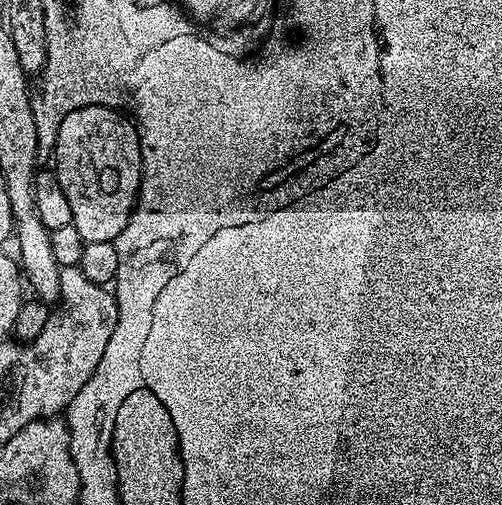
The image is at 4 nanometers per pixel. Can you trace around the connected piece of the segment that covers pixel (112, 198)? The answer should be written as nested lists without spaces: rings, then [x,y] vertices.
[[[101,104],[82,106],[62,118],[62,126],[56,135],[54,171],[58,178],[58,186],[62,186],[62,194],[66,194],[66,202],[70,202],[72,224],[78,234],[82,234],[85,244],[115,242],[118,234],[122,234],[122,230],[126,228],[126,222],[136,206],[136,195],[140,192],[140,136],[136,132],[135,123],[131,119],[123,120],[120,114],[117,109]]]

